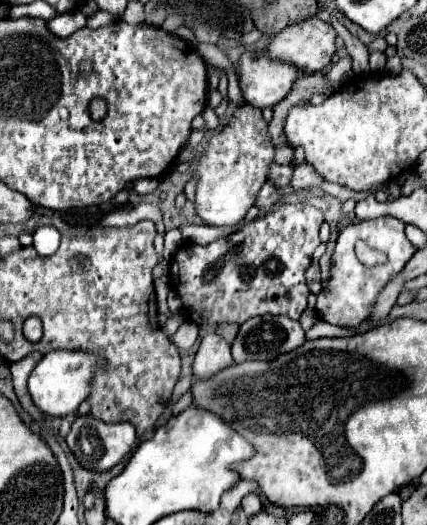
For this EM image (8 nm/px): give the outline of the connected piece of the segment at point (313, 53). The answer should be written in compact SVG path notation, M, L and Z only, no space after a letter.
M310 17L306 21L300 23L292 23L288 27L284 27L268 45L268 55L274 61L280 63L290 63L296 69L304 71L304 73L316 73L328 67L336 47L334 47L334 39L336 39L336 31L330 23L324 23L320 17Z

